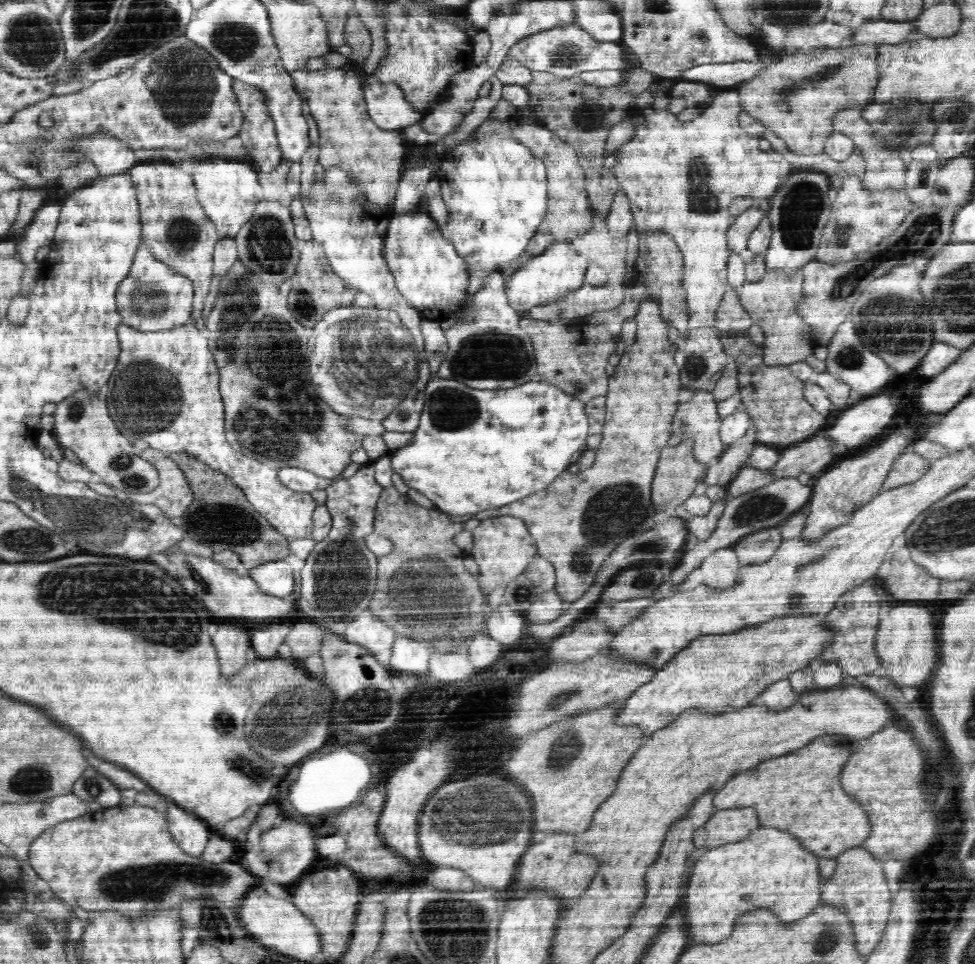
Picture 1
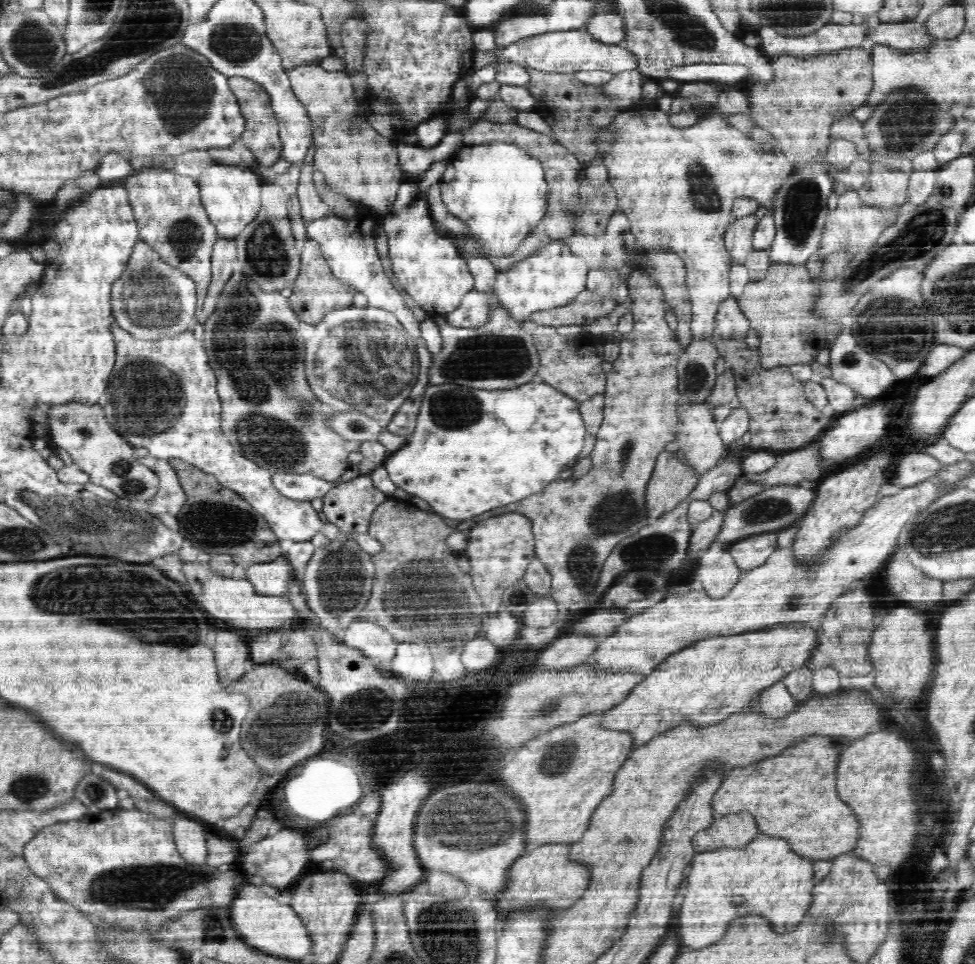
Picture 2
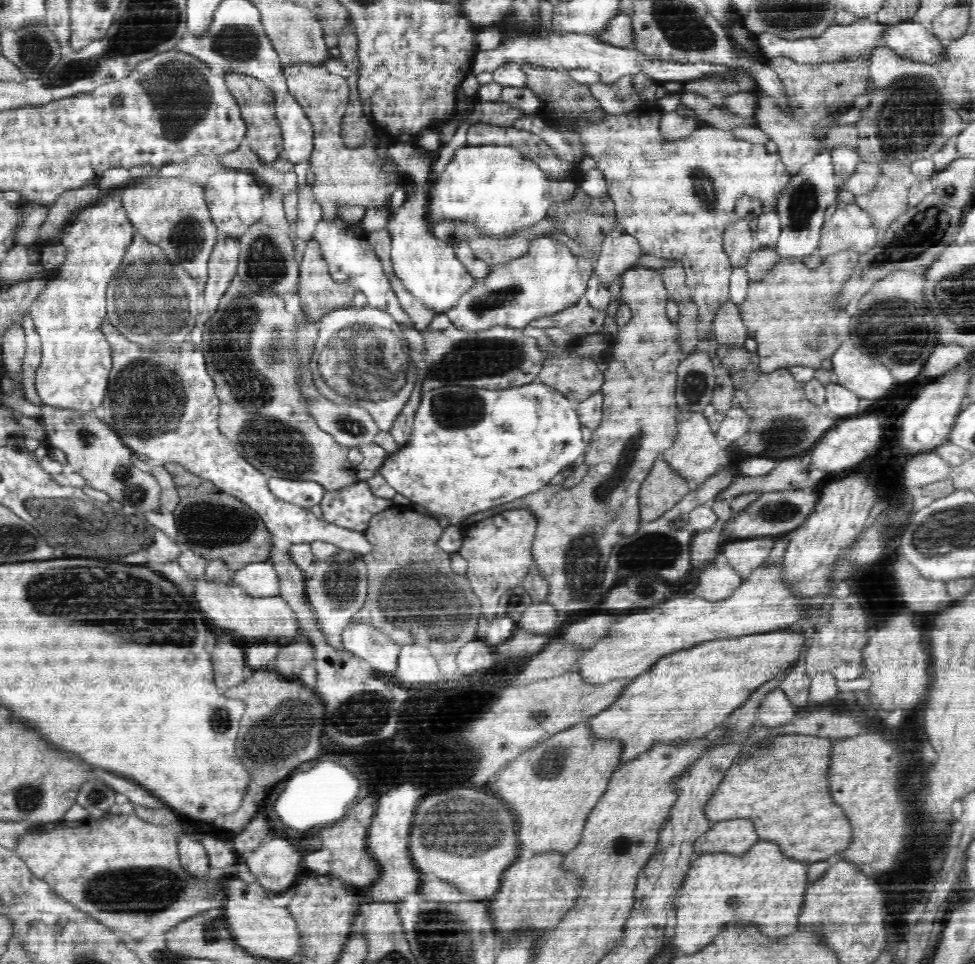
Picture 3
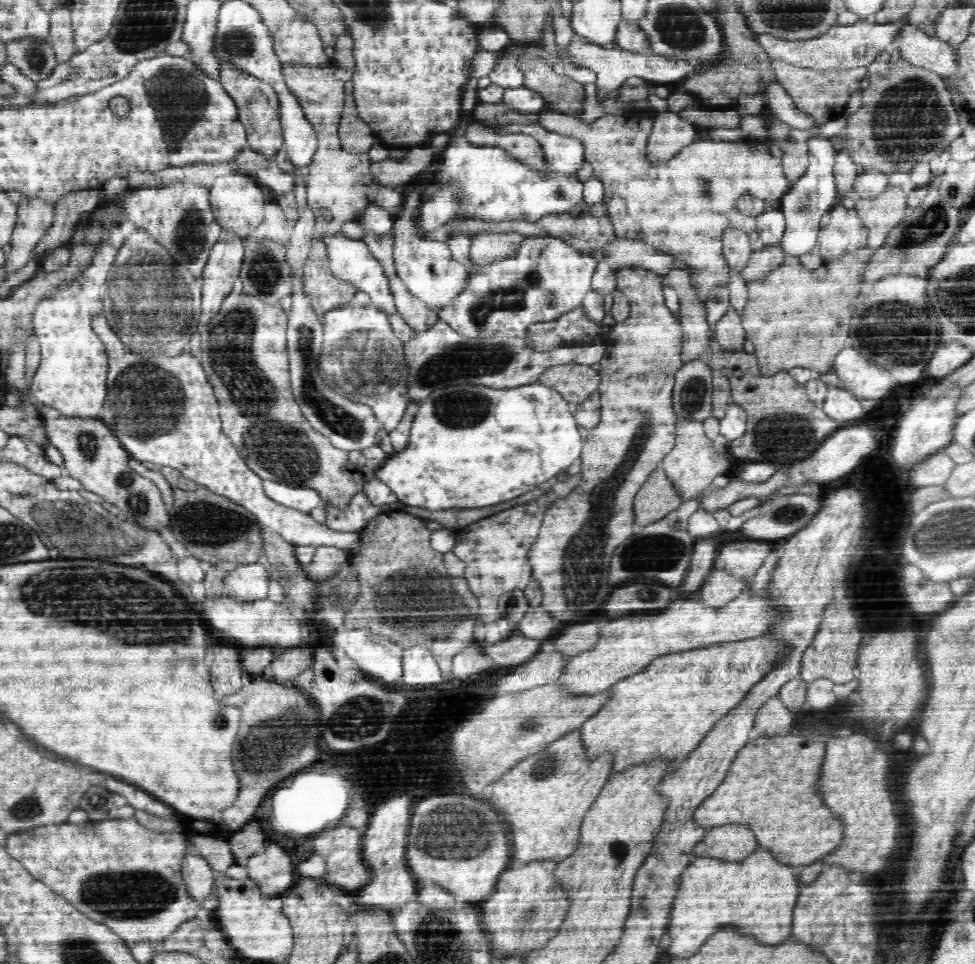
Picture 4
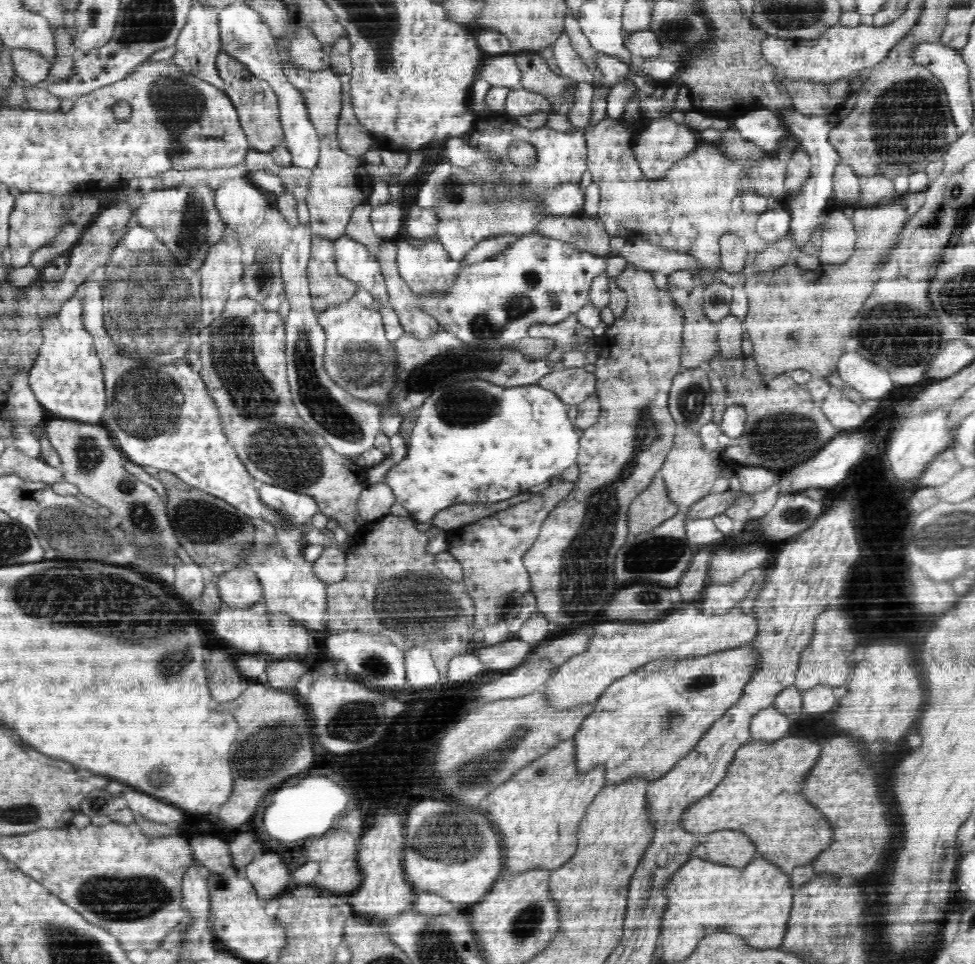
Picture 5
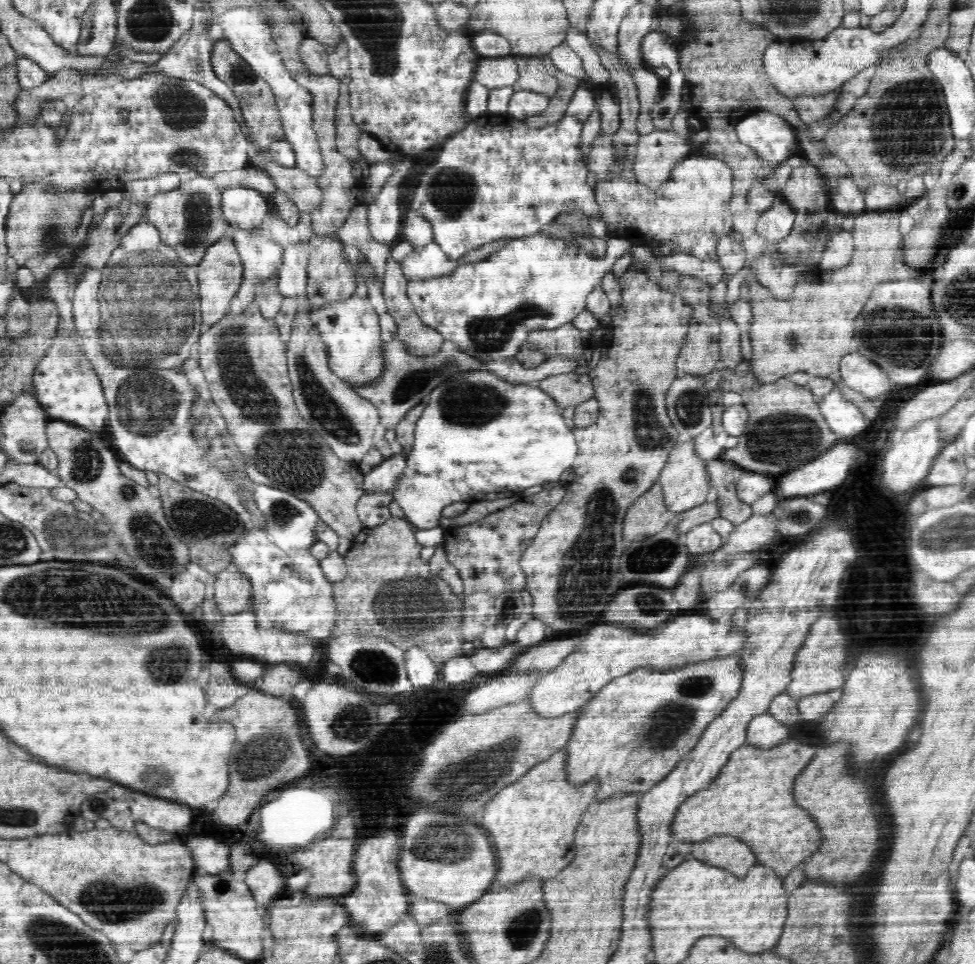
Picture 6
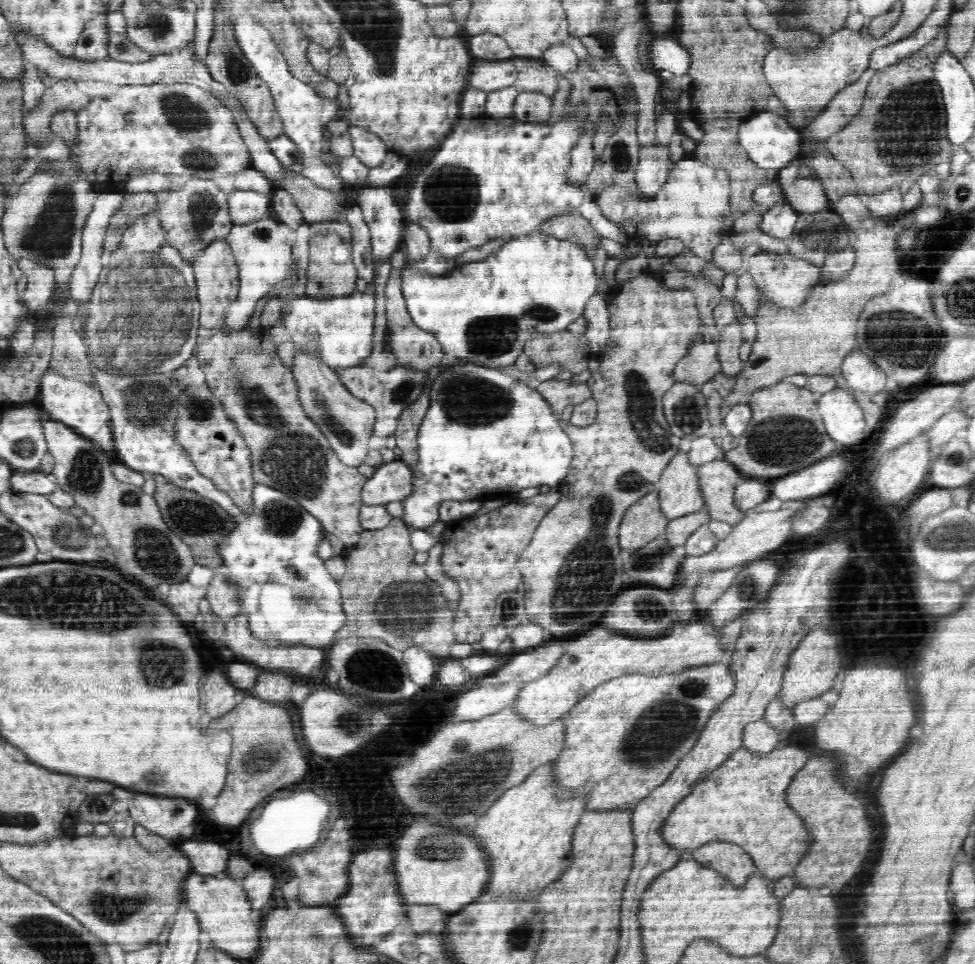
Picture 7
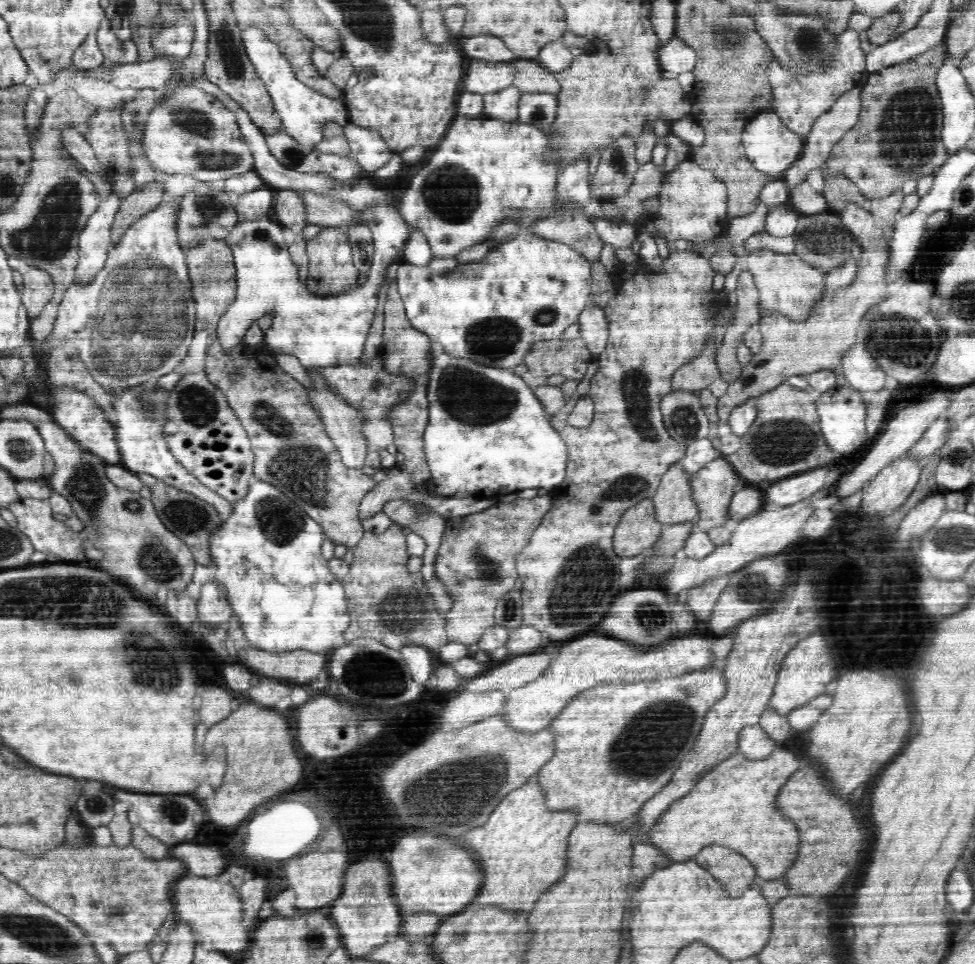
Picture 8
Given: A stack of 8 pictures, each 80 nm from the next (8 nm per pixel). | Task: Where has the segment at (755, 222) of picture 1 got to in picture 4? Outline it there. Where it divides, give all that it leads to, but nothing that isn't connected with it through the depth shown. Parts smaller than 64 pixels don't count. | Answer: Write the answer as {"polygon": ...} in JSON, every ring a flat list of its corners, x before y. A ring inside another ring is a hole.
{"polygon":[[731,228,722,236,725,259,734,271,741,271,753,253,752,241,742,228]]}

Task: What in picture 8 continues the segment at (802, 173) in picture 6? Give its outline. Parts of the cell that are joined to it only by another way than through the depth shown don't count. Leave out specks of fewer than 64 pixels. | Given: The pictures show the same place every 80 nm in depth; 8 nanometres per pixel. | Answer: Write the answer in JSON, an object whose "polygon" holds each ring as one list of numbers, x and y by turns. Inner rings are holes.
{"polygon":[[802,180,794,188,788,189,788,204,803,215,814,215,829,210,829,204,822,193,808,181]]}

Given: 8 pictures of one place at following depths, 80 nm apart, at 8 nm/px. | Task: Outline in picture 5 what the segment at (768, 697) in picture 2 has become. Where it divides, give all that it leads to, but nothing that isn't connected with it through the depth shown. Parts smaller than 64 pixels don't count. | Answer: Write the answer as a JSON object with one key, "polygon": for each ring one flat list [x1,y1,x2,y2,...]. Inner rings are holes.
{"polygon":[[775,703,770,704,770,706,766,706,766,708,762,708,759,710,752,719,751,722,751,736,758,740,778,740,778,738,782,738,787,734,792,732,792,725,790,725,790,718,786,716,781,710,778,710,775,707]]}

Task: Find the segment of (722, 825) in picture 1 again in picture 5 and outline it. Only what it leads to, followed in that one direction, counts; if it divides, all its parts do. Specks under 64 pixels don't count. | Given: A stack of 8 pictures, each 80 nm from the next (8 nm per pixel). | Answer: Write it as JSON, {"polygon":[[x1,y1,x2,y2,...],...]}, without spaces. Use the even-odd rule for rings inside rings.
{"polygon":[[722,828,722,830,714,830,706,834,703,840,703,844,700,844,693,850,692,856,702,858,711,862,725,863,728,866,746,866,750,862,750,858,757,855,757,847,754,845,750,835,740,832,735,828]]}

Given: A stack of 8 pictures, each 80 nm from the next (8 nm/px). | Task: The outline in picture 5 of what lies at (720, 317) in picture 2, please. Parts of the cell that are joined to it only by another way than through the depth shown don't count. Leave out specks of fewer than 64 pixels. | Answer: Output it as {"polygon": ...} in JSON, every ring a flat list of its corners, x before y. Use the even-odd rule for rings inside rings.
{"polygon":[[733,314,726,315,717,323,716,342,720,356,731,358,742,354,742,338,745,326,743,319]]}

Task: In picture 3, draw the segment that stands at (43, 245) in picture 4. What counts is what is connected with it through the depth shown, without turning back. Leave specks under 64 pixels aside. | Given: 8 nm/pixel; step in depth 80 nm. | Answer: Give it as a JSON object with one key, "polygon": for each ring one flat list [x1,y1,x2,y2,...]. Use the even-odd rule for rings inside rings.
{"polygon":[[87,179,78,188,68,188,48,207,47,216,39,230,39,242,57,241,62,226,66,226,72,214,84,206,88,206,101,192,98,179]]}

